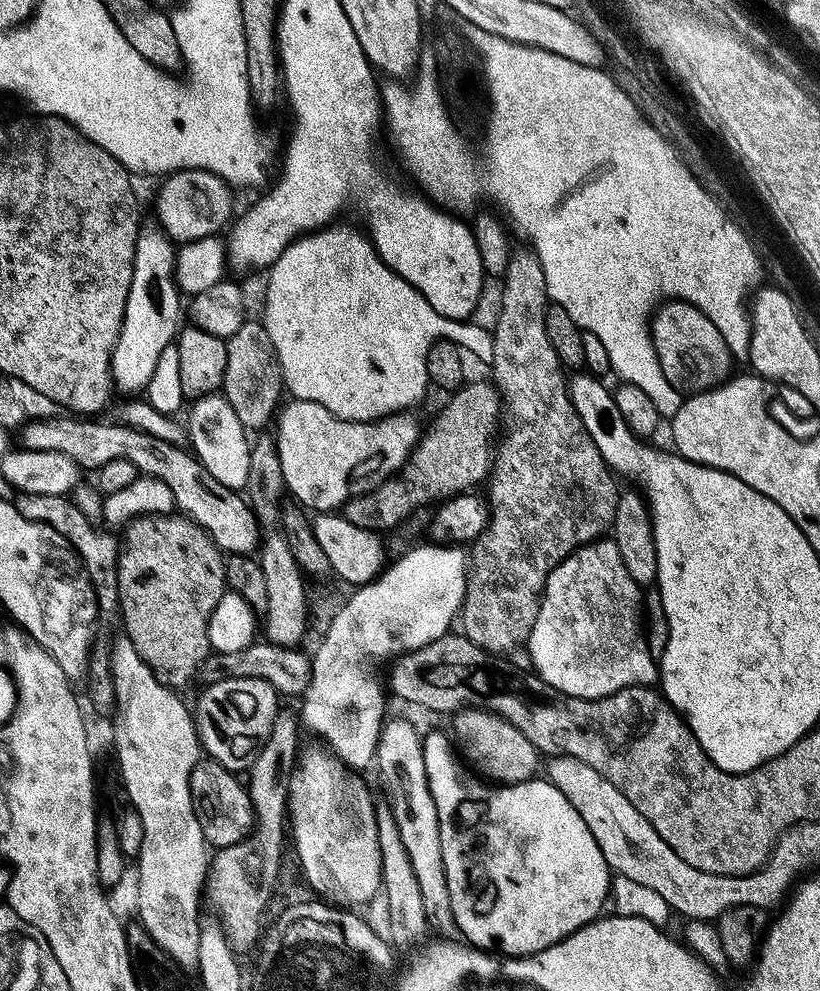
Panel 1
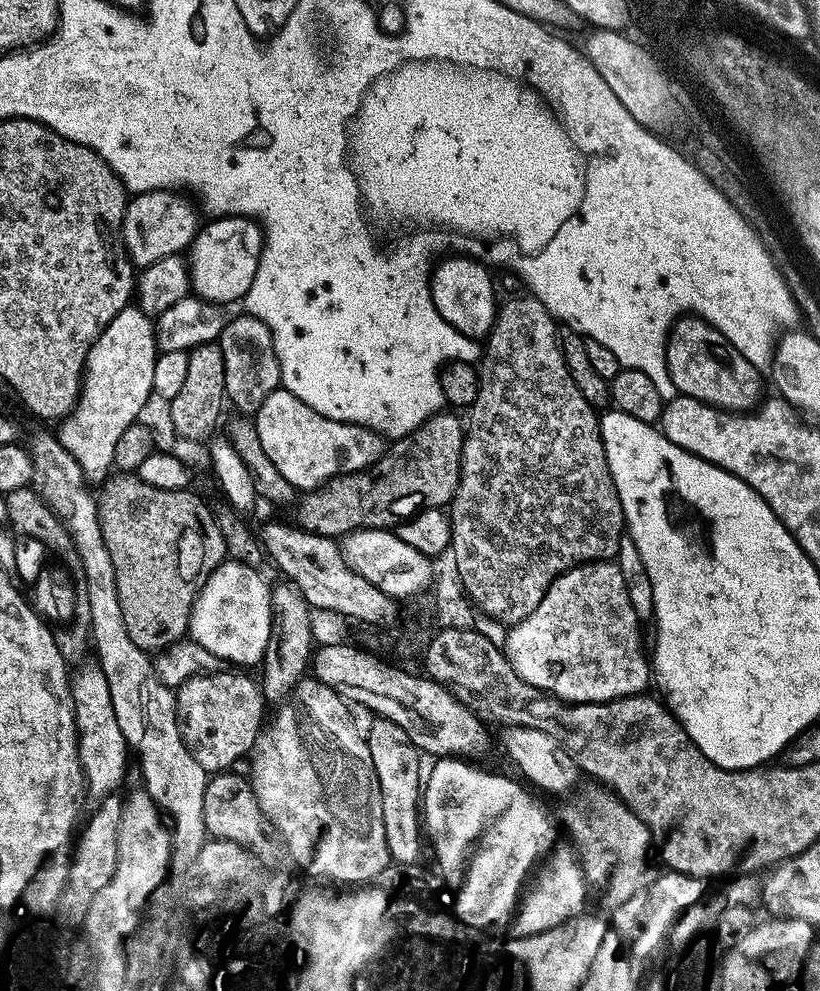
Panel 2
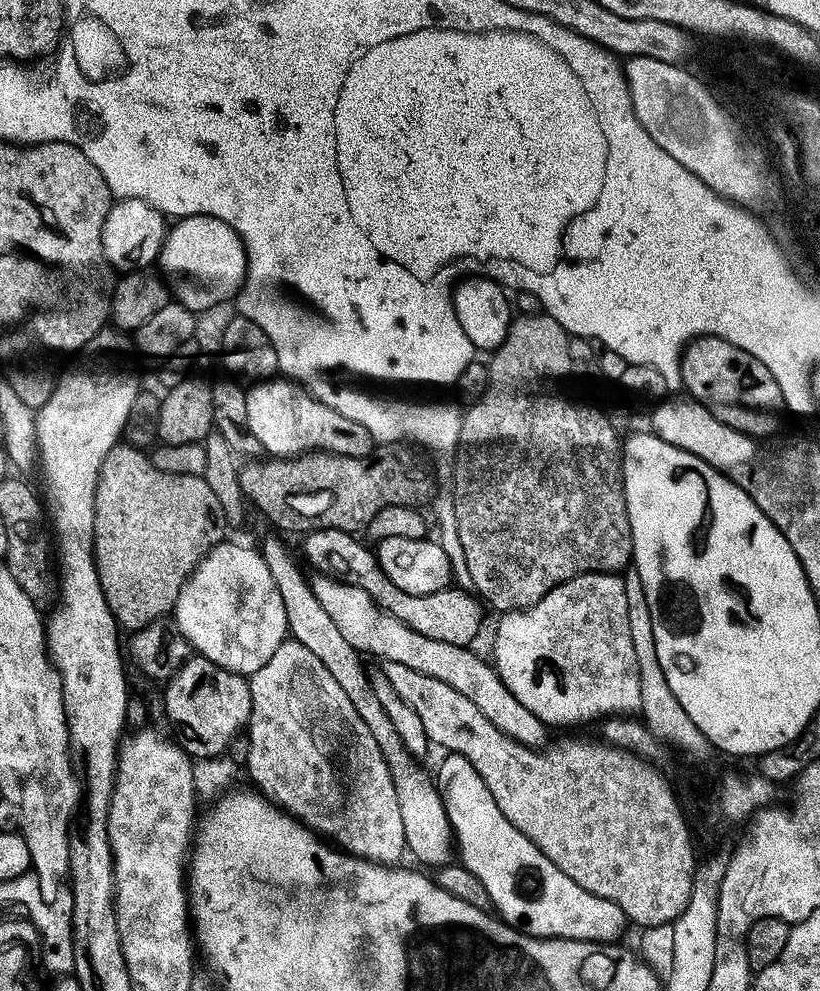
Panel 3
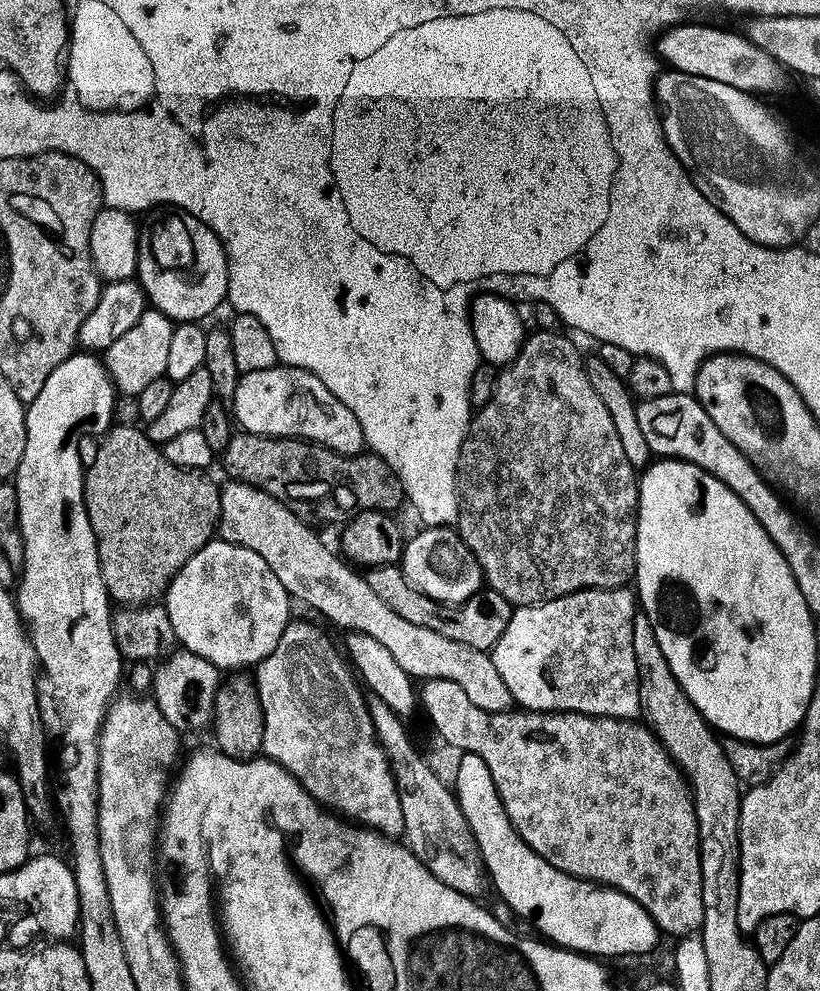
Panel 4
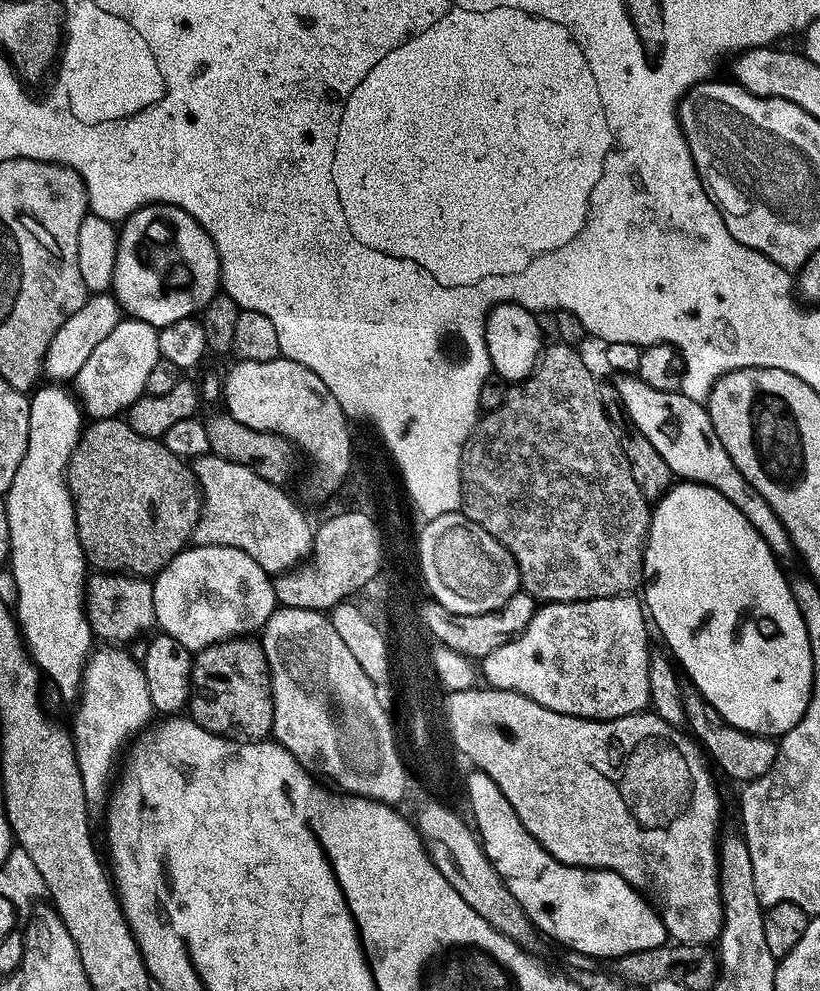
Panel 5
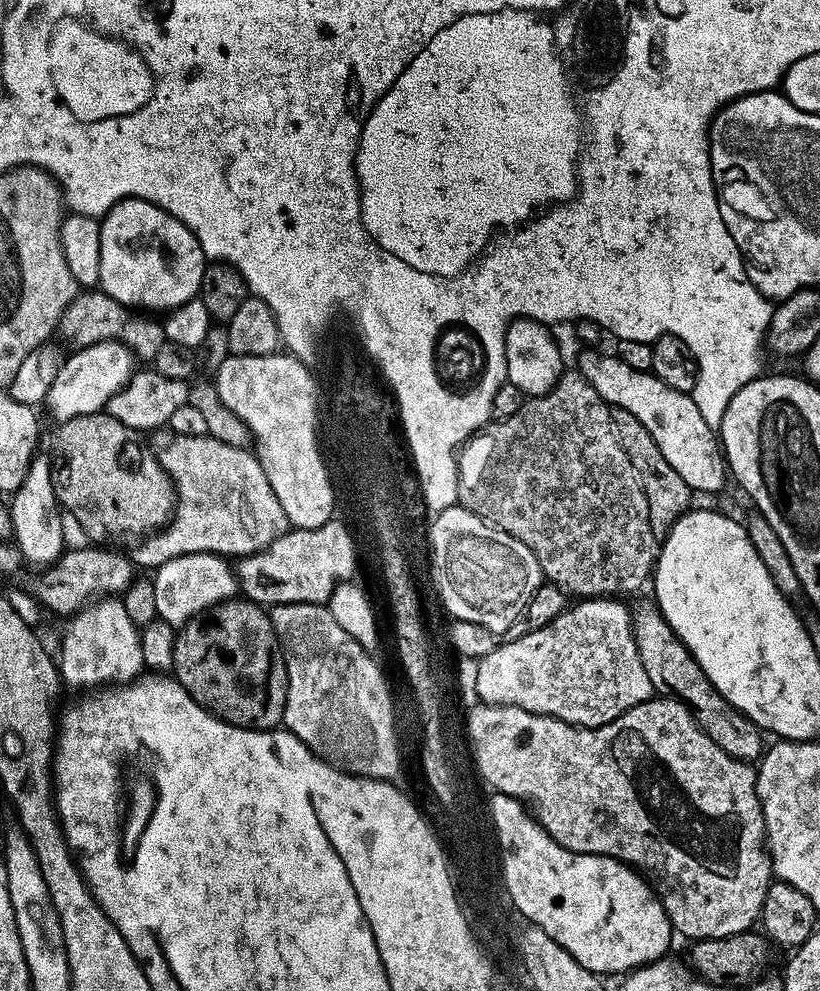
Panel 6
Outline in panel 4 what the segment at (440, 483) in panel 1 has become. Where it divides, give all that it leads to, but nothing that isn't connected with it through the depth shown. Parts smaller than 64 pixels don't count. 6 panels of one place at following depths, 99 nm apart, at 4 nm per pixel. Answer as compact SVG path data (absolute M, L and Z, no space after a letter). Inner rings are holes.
M247 430L233 431L229 445L222 453L224 468L233 480L254 486L270 498L278 498L300 520L313 526L320 524L337 524L343 526L363 512L395 513L396 507L405 503L404 488L398 477L392 473L392 467L384 459L375 454L357 454L343 456L333 448L322 444L314 444L310 440L289 438L287 436L260 436L257 432Z

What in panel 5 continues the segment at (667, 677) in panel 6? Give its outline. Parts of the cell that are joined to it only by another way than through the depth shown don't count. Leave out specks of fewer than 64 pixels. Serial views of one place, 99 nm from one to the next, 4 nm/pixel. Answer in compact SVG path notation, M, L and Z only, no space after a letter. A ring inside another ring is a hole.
M695 690L684 693L684 718L687 729L706 753L707 759L717 769L720 767L730 779L740 780L739 782L757 780L774 766L778 747L775 739L753 736L751 732L743 732L730 726L724 721L722 714L718 714L718 710L714 710L714 706L710 706L710 702L706 702L706 698L702 698Z

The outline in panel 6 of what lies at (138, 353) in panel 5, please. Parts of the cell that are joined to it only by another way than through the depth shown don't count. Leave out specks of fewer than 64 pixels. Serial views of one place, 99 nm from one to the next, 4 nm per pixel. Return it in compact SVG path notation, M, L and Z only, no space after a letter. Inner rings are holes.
M107 340L101 344L91 344L89 348L80 348L69 360L67 357L61 363L60 370L48 391L46 407L60 422L78 418L82 414L103 412L112 396L128 384L137 368L138 360L132 349L118 340Z

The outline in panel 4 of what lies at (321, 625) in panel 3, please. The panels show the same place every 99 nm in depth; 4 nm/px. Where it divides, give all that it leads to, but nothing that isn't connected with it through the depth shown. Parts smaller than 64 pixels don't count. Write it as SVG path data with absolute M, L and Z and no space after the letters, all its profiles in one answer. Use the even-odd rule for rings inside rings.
M367 697L368 713L376 731L376 740L384 747L392 777L396 780L398 802L402 802L404 835L412 852L446 886L458 890L464 896L480 898L486 888L484 859L476 845L474 834L456 801L456 793L440 781L440 776L424 761L424 756L412 745L405 721L382 698Z

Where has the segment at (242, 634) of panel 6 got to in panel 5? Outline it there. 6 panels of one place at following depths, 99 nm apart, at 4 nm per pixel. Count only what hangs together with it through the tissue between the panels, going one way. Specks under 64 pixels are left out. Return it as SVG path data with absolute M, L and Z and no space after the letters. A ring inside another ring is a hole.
M235 638L223 640L197 651L192 662L191 696L186 708L191 719L206 730L217 732L219 736L239 738L244 742L265 739L272 731L274 702L272 701L272 675L268 669L263 643L256 638Z

